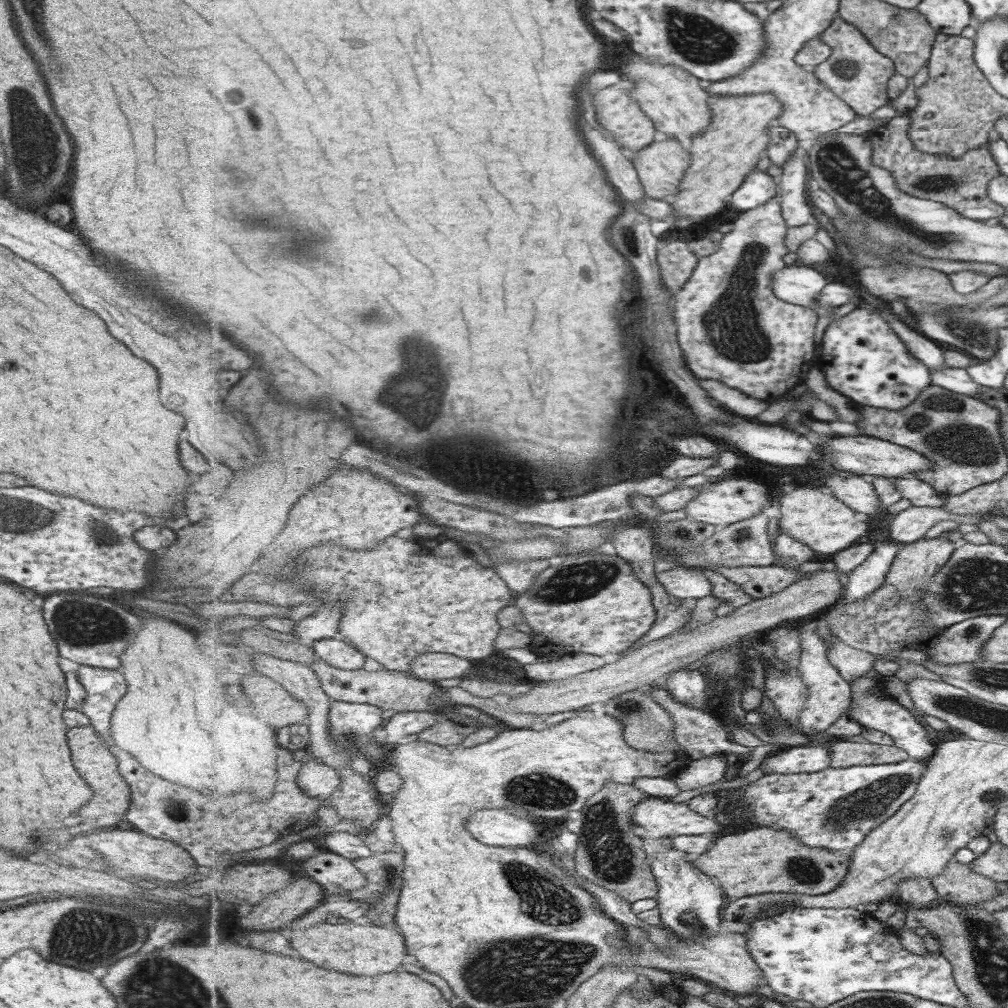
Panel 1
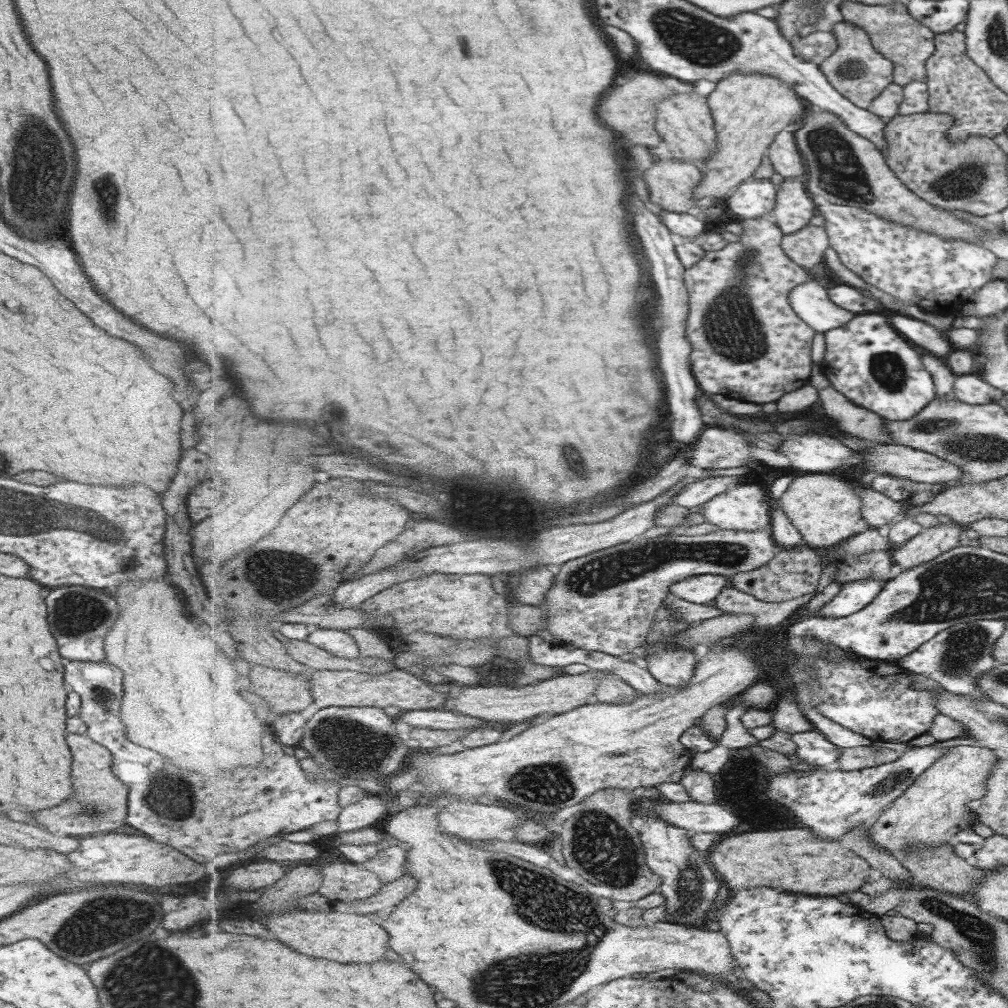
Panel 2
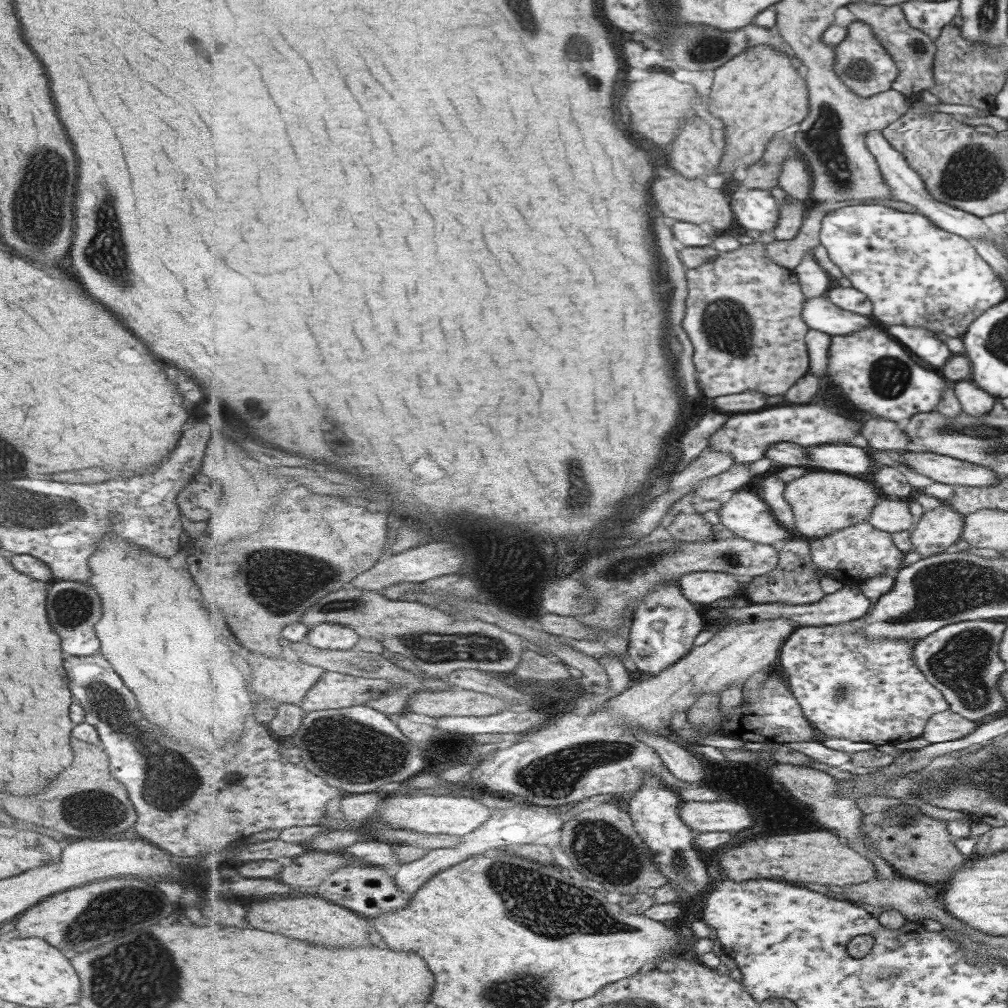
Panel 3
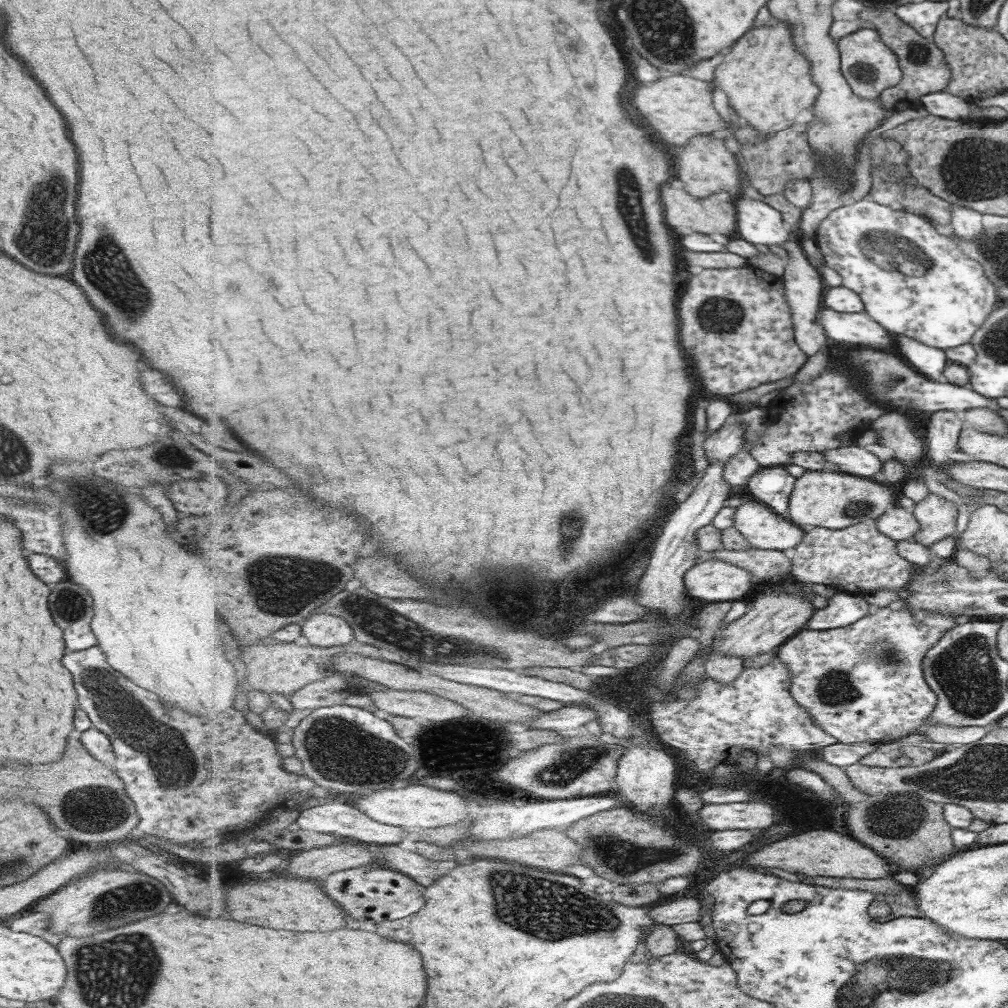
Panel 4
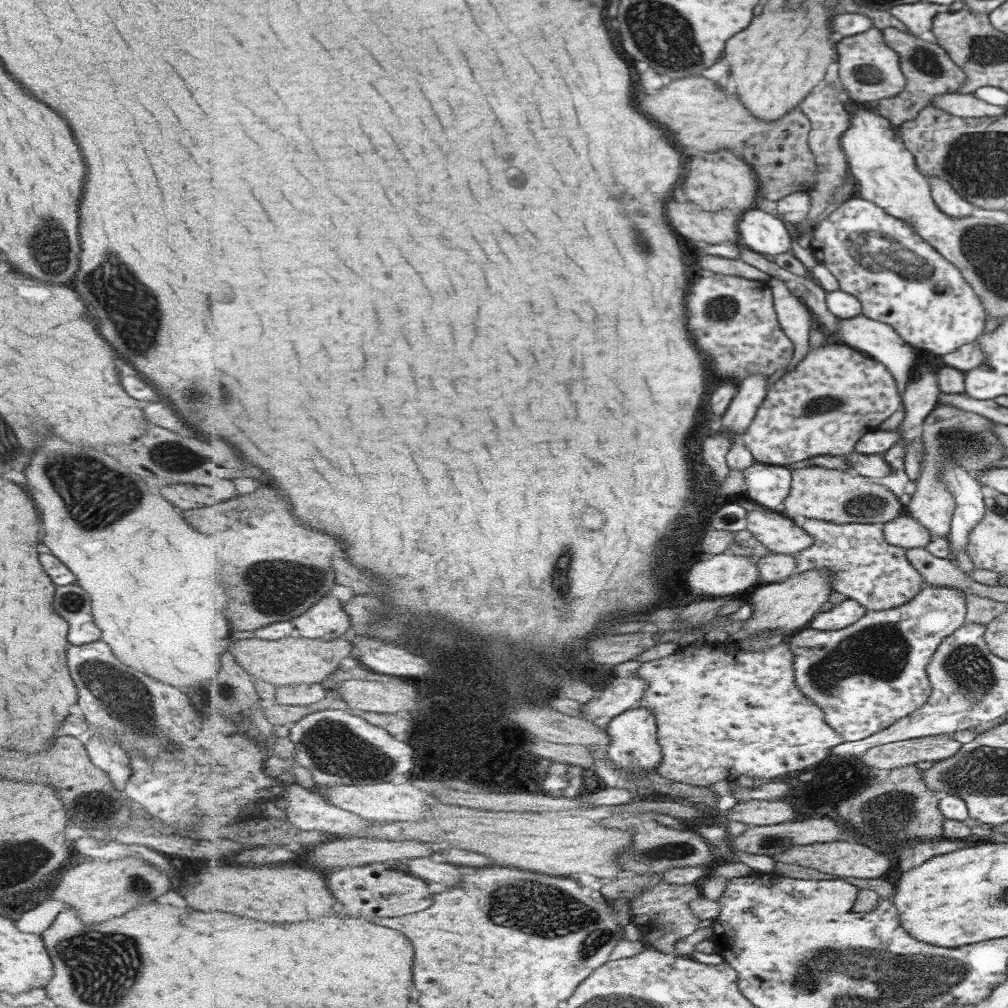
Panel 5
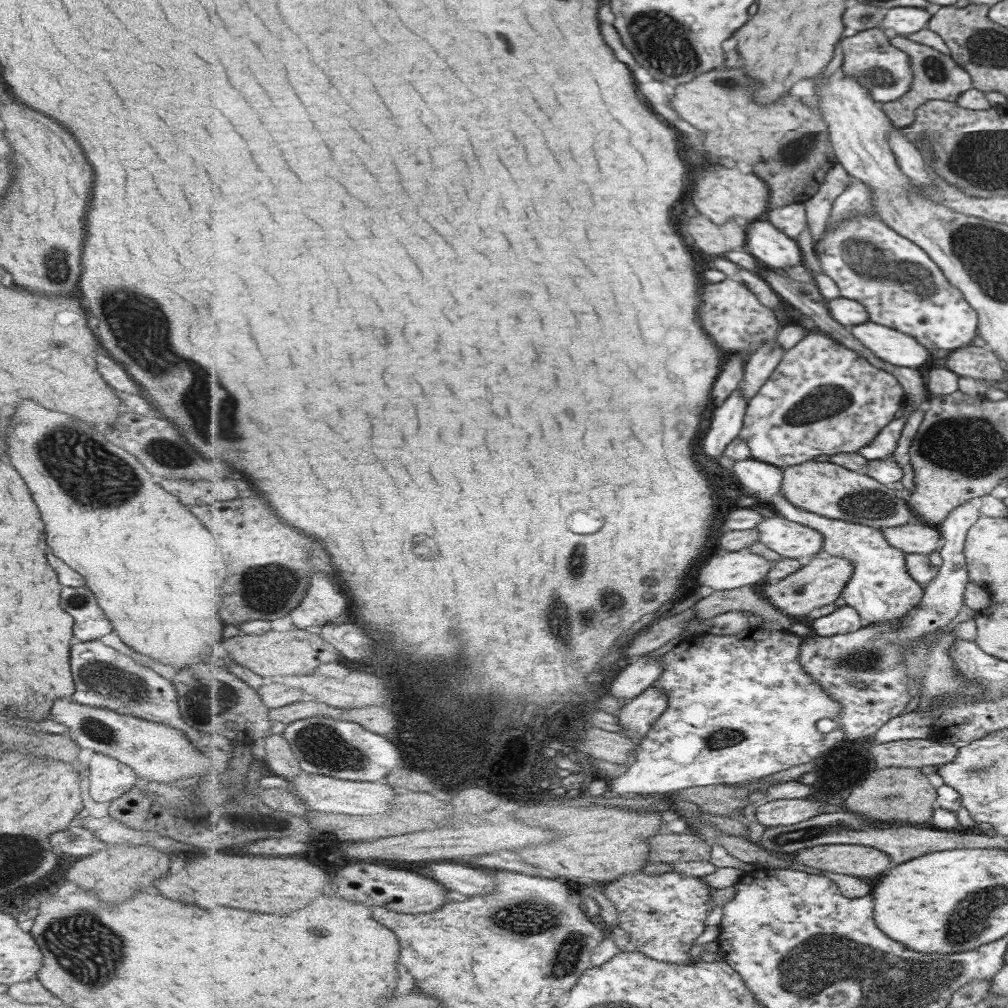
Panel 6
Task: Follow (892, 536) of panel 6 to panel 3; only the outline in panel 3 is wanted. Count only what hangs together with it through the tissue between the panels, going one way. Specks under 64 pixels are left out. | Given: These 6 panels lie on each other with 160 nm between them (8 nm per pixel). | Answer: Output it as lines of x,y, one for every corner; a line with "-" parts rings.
884,497
881,502
877,502
871,518
867,521
877,527
877,530
889,534
910,530
914,525
913,521
911,521
908,504
905,501
886,499

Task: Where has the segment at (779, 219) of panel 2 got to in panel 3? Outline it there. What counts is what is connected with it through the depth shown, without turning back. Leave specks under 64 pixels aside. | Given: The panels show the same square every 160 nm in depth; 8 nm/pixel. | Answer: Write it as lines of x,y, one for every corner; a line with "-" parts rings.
787,194
780,210
780,222
772,233
775,238
792,241
800,233
810,206
805,201

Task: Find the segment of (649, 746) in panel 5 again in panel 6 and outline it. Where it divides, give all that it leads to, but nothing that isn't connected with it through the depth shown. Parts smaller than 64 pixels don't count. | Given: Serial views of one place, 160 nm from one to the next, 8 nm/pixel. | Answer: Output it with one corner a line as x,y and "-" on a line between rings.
652,685
621,708
620,726
627,737
641,744
641,740
653,728
668,706
668,694
664,693
663,687

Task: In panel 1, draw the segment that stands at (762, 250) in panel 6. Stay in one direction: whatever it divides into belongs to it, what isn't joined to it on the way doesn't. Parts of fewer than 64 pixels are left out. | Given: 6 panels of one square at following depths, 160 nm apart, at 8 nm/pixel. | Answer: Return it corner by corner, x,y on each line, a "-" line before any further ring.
755,169
748,174
744,184
733,193
729,205
739,212
767,205
779,194
779,180
767,171

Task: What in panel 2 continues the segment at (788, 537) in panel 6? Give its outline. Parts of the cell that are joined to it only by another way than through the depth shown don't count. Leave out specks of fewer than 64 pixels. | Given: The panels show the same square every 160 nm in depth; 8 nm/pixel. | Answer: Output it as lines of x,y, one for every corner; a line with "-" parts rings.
737,484
702,505
700,514
719,529
756,531
771,527
773,502
761,486

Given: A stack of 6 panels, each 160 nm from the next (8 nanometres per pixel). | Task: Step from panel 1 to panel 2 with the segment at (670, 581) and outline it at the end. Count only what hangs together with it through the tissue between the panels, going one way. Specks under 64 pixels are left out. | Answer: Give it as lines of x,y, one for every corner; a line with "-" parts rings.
700,574
671,585
671,595
683,600
705,605
715,600
725,586
731,585
729,578
717,574

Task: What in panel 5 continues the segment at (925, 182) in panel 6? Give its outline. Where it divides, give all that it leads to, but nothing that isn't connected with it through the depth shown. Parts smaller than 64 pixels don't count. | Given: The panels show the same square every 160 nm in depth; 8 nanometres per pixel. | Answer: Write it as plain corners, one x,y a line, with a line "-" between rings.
926,174
924,176
931,187
932,198
941,211
951,218
963,218
971,214
973,204
963,200
948,182
934,176
926,176

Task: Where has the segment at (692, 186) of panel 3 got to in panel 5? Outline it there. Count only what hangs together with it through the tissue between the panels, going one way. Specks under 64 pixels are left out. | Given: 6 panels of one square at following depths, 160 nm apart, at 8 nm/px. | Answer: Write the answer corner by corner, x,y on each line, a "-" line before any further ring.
673,198
668,200
669,220
683,236
713,246
737,242
741,214
731,209
719,212
709,212
703,208
695,210
691,203
691,200
684,202
677,202

